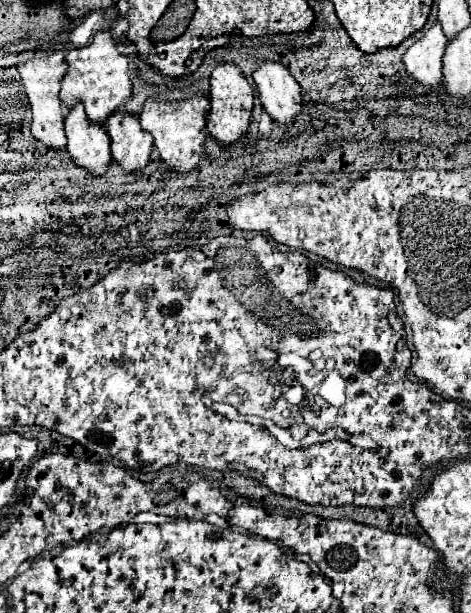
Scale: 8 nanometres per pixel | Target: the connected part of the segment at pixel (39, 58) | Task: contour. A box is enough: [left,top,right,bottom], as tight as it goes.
[18,50,66,150]

